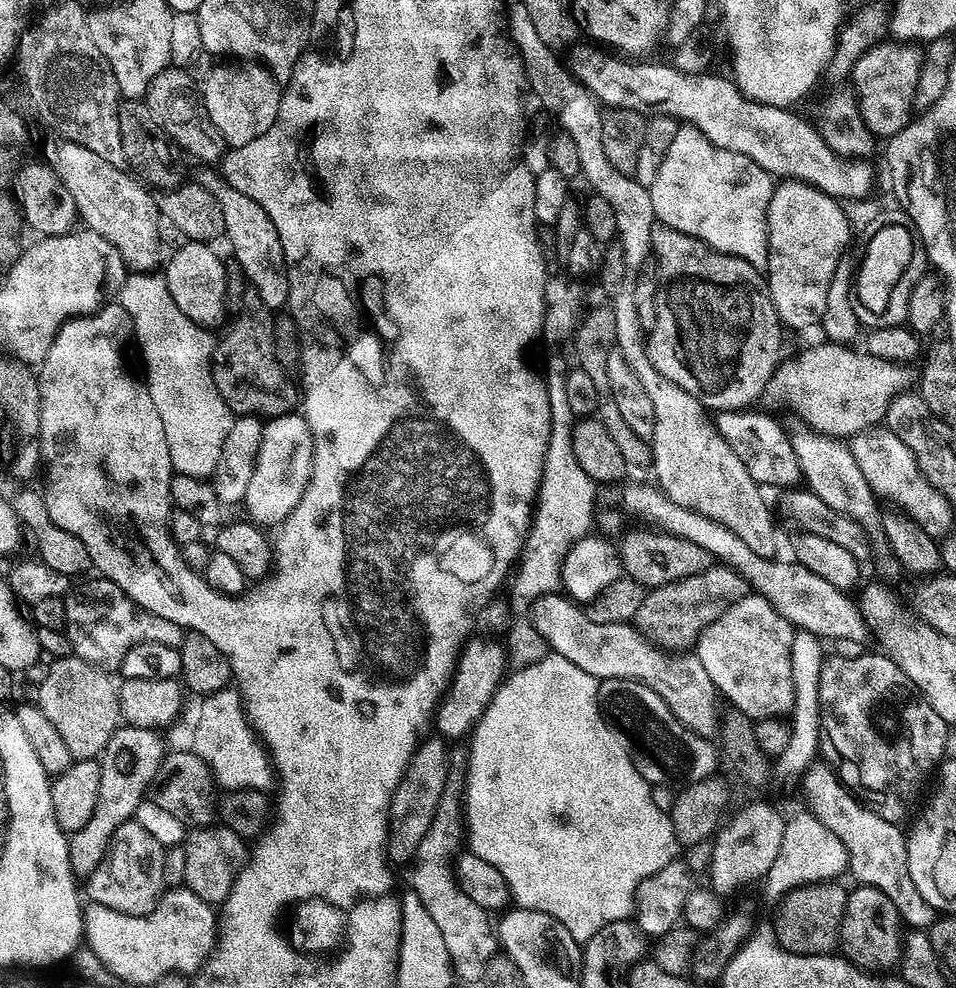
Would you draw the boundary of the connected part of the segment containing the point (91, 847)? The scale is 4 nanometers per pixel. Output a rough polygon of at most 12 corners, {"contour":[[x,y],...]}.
{"contour":[[121,726],[104,747],[90,822],[68,836],[94,874],[166,755],[161,733]]}

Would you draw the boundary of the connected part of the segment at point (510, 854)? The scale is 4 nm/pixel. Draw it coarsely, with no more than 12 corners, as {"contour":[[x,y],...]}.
{"contour":[[555,654],[471,729],[466,844],[576,941],[681,855]]}

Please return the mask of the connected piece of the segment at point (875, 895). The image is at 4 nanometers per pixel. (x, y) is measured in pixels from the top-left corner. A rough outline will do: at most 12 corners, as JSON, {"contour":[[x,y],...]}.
{"contour":[[857,885],[839,949],[865,970],[897,965],[902,926],[894,902]]}

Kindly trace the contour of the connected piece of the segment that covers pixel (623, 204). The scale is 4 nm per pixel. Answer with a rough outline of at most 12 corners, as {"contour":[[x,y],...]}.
{"contour":[[523,2],[506,8],[527,87],[574,138],[580,176],[614,209],[638,278],[658,221],[648,189],[614,170],[602,105],[546,46]]}

